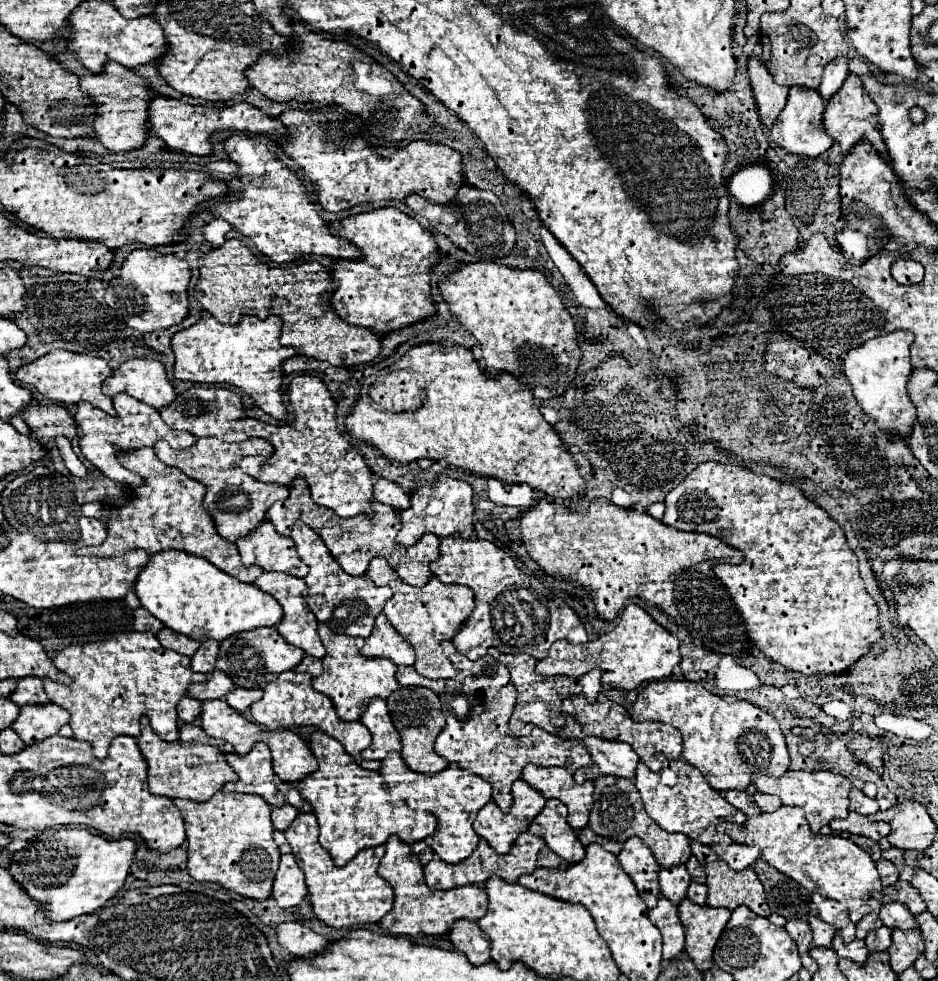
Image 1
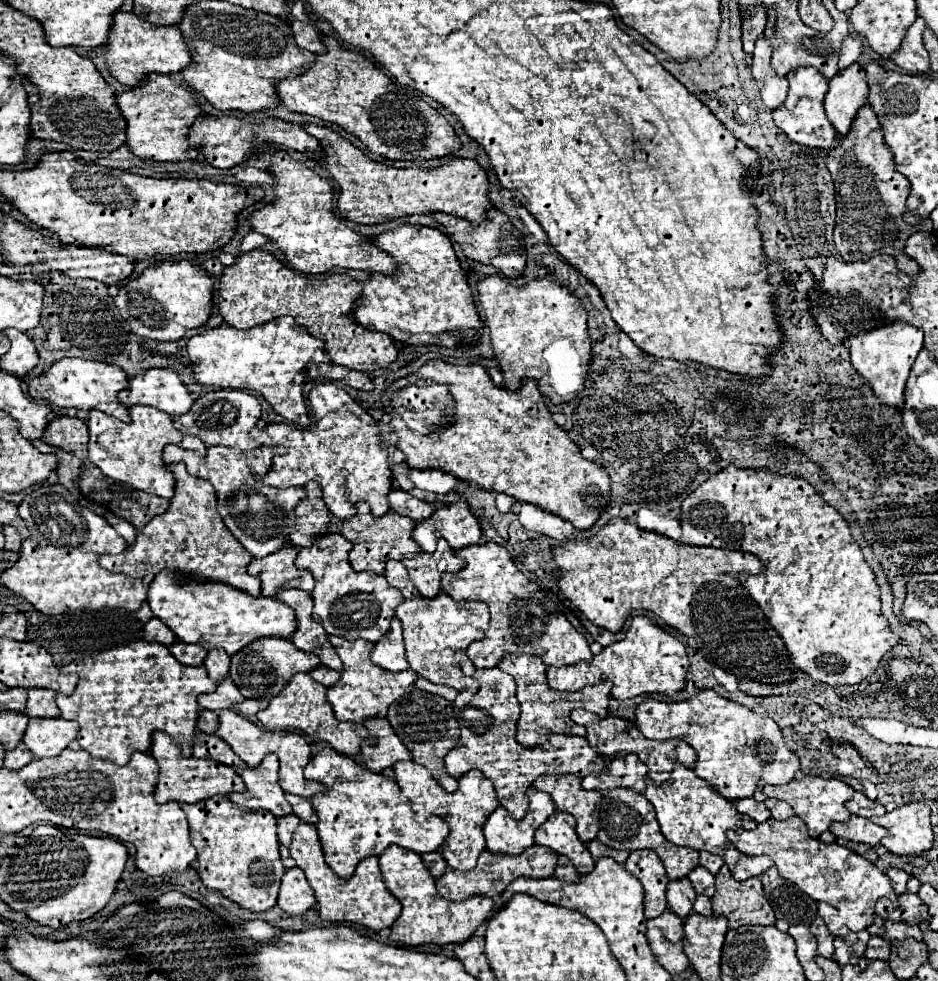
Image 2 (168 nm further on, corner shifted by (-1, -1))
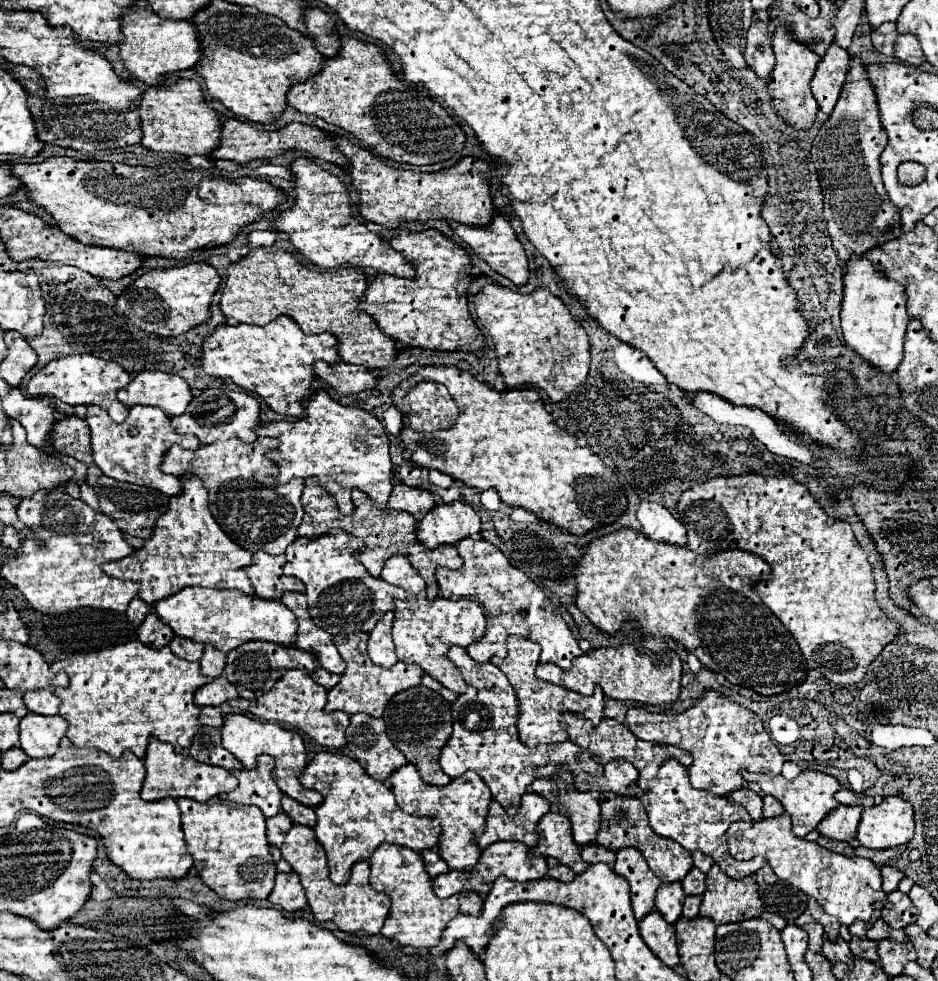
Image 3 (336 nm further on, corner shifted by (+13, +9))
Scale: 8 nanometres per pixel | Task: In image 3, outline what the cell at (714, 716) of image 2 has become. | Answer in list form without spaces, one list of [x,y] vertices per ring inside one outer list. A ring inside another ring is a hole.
[[[708,691],[688,711],[680,713],[680,719],[666,713],[648,713],[640,707],[628,709],[626,725],[642,741],[654,741],[658,745],[676,745],[694,757],[690,771],[690,783],[694,789],[712,791],[726,797],[730,791],[742,789],[740,771],[778,775],[784,765],[784,755],[772,743],[760,717],[746,707],[734,703],[730,697],[722,697],[716,691]]]

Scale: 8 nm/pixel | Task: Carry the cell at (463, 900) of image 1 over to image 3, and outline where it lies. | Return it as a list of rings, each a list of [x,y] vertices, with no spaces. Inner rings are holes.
[[[384,843],[370,857],[370,867],[370,885],[376,891],[390,895],[392,899],[390,919],[386,919],[380,933],[388,939],[398,941],[400,947],[410,945],[414,949],[430,949],[440,941],[448,921],[452,921],[458,915],[478,915],[478,911],[482,911],[482,897],[472,891],[454,895],[450,899],[436,897],[432,891],[432,877],[424,867],[422,855],[406,847],[394,847]]]

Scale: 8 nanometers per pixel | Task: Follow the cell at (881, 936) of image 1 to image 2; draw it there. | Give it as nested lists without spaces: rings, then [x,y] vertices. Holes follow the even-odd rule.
[[[872,935],[870,941],[868,941],[868,947],[866,947],[866,957],[868,957],[870,961],[874,961],[874,959],[886,961],[888,955],[890,955],[890,943],[888,943],[884,937]]]

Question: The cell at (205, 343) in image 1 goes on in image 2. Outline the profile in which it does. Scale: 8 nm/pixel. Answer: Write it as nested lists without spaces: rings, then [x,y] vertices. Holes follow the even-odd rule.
[[[280,317],[246,331],[230,325],[206,329],[206,333],[194,335],[188,341],[188,355],[196,383],[256,391],[290,423],[308,425],[310,419],[302,397],[302,383],[306,381],[304,373],[310,363],[328,361],[322,347],[324,343],[298,327],[292,317]]]

